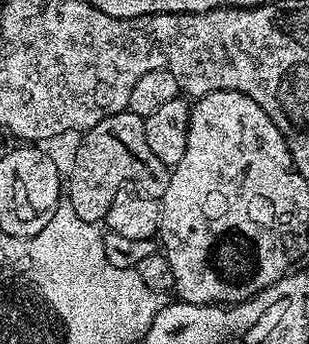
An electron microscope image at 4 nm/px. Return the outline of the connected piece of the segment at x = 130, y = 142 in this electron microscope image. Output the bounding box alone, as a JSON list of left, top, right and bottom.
[65,110,169,223]

